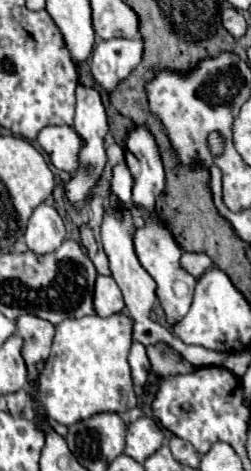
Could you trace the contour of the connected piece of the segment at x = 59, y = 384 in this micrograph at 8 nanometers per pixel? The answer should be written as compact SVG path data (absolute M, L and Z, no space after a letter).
M114 314L108 318L84 316L80 320L64 320L56 326L52 354L40 376L40 402L48 418L72 426L100 412L120 414L124 410L122 392L128 394L128 402L134 402L134 384L128 366L132 324L130 316Z

